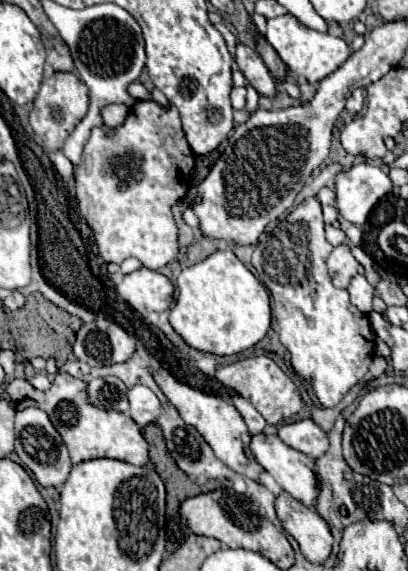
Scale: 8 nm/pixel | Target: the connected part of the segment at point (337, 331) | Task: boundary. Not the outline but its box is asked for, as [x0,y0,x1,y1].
[251,209,375,409]

